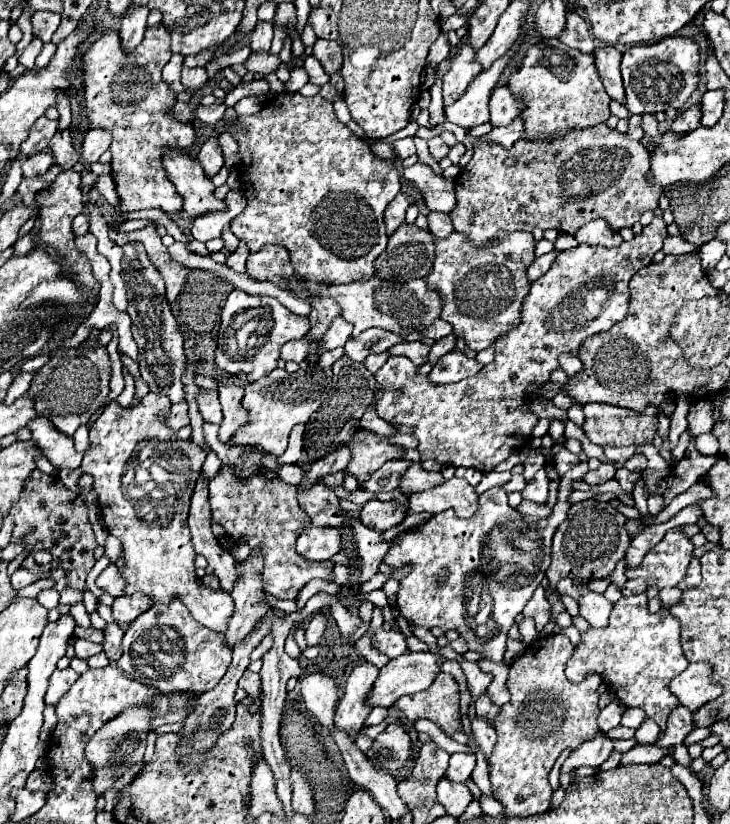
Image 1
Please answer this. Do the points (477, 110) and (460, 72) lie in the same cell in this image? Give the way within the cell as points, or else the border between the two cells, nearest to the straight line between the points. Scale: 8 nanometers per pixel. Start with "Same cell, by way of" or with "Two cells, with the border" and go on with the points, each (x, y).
Two cells, with the border (444, 107), (456, 102), (467, 91), (473, 78), (476, 78), (482, 71)

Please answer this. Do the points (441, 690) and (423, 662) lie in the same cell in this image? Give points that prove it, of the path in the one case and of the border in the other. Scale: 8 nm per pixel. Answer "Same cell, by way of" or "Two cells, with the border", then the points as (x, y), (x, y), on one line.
Two cells, with the border (391, 710), (392, 705), (399, 698), (429, 689), (429, 686), (432, 686), (433, 680), (440, 672)

